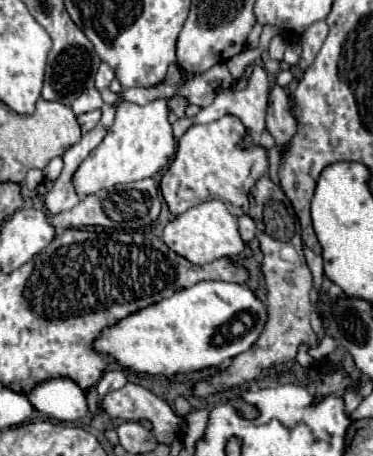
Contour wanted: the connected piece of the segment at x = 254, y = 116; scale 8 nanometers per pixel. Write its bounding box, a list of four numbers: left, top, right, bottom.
[174,65,270,137]

